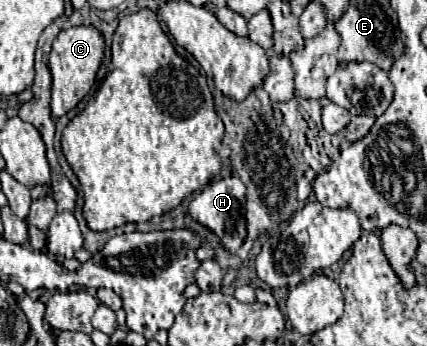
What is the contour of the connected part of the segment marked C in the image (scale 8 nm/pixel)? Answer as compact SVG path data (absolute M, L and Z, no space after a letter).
M71 26L59 32L59 36L53 40L53 50L49 56L49 70L53 76L53 96L51 96L51 114L53 118L59 118L67 114L71 108L79 104L79 100L91 90L97 70L101 66L105 52L105 38L99 28L95 26Z

